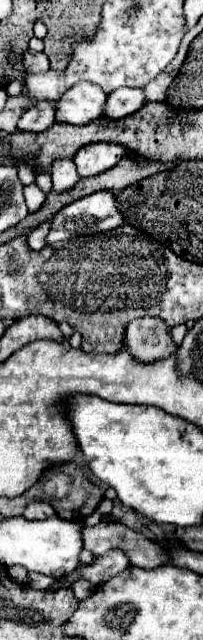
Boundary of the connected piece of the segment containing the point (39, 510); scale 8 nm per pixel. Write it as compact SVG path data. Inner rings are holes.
M31 501L31 503L27 503L27 509L23 511L23 517L31 519L31 521L45 519L49 515L51 515L51 505L45 501Z

